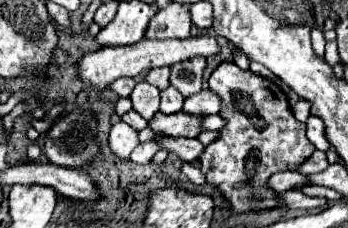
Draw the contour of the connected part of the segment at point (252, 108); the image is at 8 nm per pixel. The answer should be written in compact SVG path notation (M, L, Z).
M222 62L212 72L208 86L220 98L218 114L226 126L218 130L218 138L200 156L200 170L206 182L216 186L236 212L274 208L278 194L266 188L266 180L276 172L296 170L314 152L306 138L306 124L294 118L288 98L278 84L252 70L242 70L234 62Z

